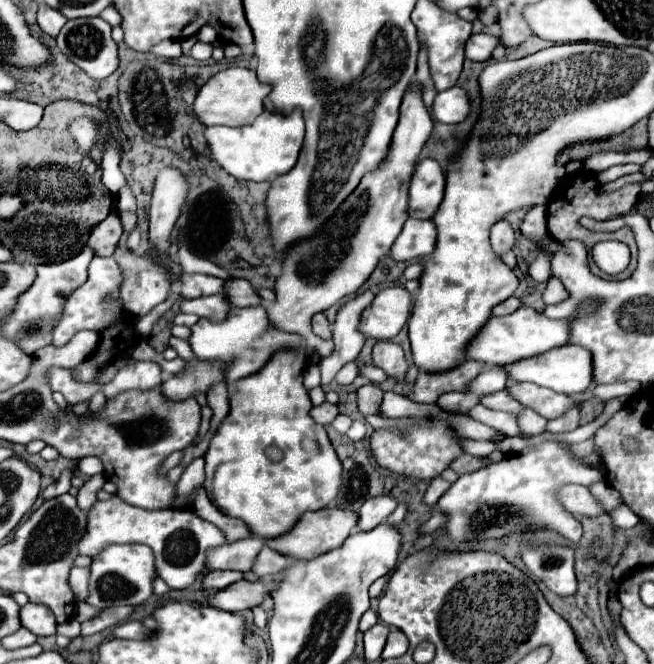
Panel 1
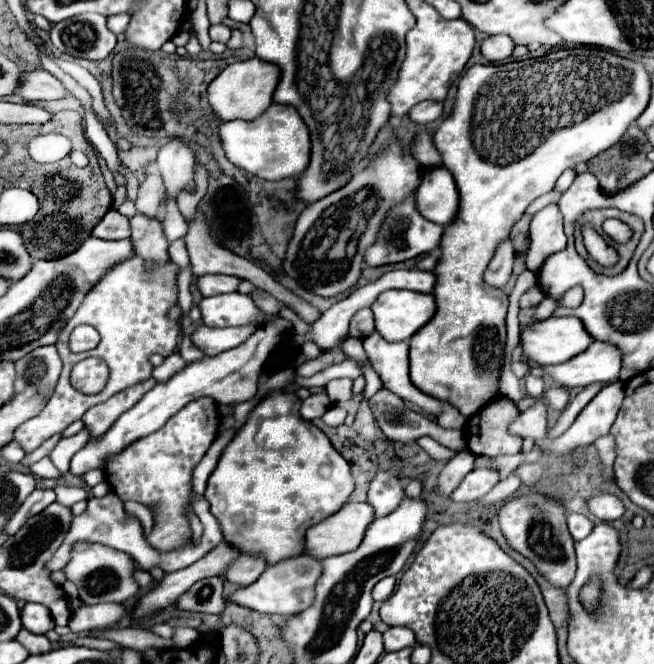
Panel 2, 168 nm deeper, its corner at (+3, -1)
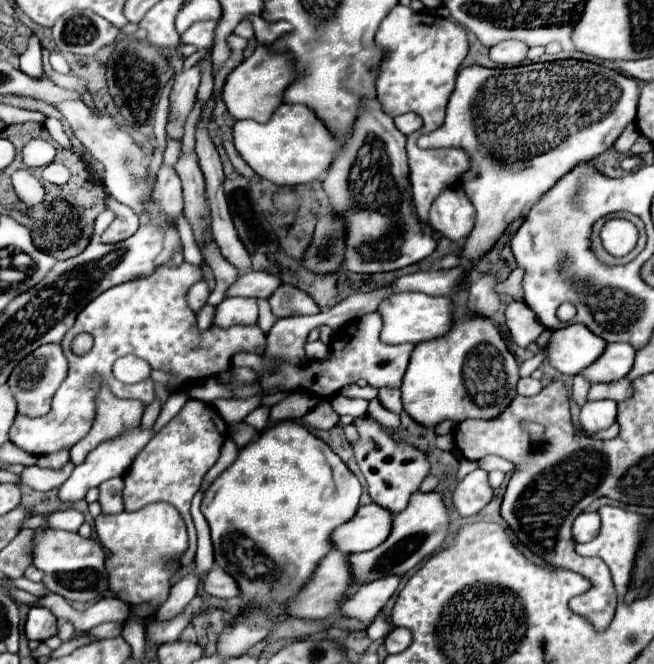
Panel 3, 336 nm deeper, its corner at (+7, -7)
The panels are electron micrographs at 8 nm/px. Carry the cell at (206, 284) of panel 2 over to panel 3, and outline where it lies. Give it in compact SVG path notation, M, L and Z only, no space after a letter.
M241 272L237 280L227 288L227 296L243 296L243 298L269 298L275 288L281 284L279 278L267 272Z

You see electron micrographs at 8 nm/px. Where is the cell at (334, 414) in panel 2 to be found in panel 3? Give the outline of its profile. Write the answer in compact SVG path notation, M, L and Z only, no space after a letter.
M323 400L309 414L305 414L303 422L313 428L319 428L319 430L329 430L339 422L339 414L331 408L331 404L327 400Z

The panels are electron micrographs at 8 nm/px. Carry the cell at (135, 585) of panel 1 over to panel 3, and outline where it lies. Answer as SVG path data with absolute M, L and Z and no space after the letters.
M43 530L35 536L35 548L33 548L33 564L45 572L43 584L53 592L63 596L65 600L75 602L97 602L109 592L109 572L105 568L105 548L101 548L99 542L91 538L81 538L79 534L67 532L67 530Z

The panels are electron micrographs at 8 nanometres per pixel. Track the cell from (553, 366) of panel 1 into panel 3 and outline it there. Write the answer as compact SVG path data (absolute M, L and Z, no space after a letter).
M625 342L607 344L605 352L601 354L601 360L597 360L597 364L591 364L589 368L585 368L585 372L579 374L585 376L585 380L589 380L591 384L615 382L627 376L627 372L633 366L633 360L635 360L635 350L631 344Z

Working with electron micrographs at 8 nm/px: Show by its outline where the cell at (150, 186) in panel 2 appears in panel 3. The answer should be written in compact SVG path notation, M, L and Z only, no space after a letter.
M167 138L167 148L165 148L165 154L163 154L163 164L171 164L175 166L175 160L177 156L181 154L181 142L175 142L175 140L169 140Z

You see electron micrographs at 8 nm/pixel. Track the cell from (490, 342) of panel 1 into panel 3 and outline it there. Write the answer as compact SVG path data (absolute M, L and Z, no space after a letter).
M569 324L565 328L551 330L551 338L545 350L549 352L549 364L555 370L575 376L593 364L605 346L607 342L589 332L589 328L583 324Z

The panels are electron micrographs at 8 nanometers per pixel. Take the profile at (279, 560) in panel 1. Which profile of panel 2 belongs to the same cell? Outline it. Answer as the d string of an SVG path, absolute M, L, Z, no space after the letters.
M241 554L227 566L223 578L241 588L253 584L263 570L265 570L265 562L261 562L261 558L251 558L249 554Z

